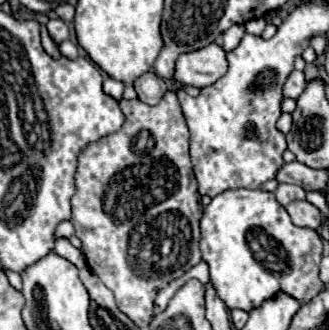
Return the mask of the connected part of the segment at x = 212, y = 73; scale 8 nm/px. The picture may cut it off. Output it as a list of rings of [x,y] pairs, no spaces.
[[[211,43],[203,49],[185,53],[177,59],[175,79],[183,85],[205,87],[215,83],[227,71],[227,59],[221,45]]]

